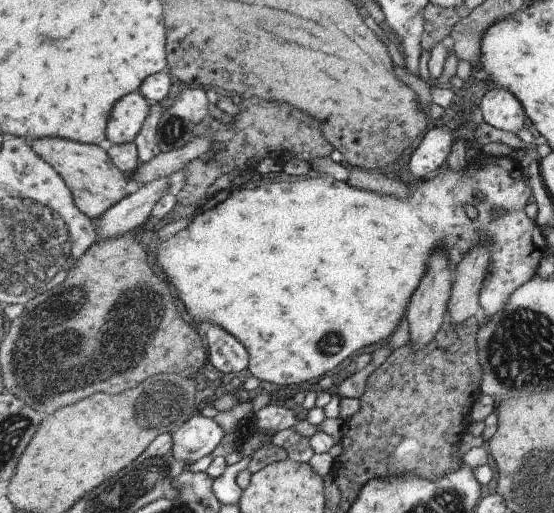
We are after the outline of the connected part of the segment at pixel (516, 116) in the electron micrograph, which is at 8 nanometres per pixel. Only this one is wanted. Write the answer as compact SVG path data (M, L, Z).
M504 88L488 90L479 102L481 118L485 124L512 134L523 128L524 110L514 96Z

